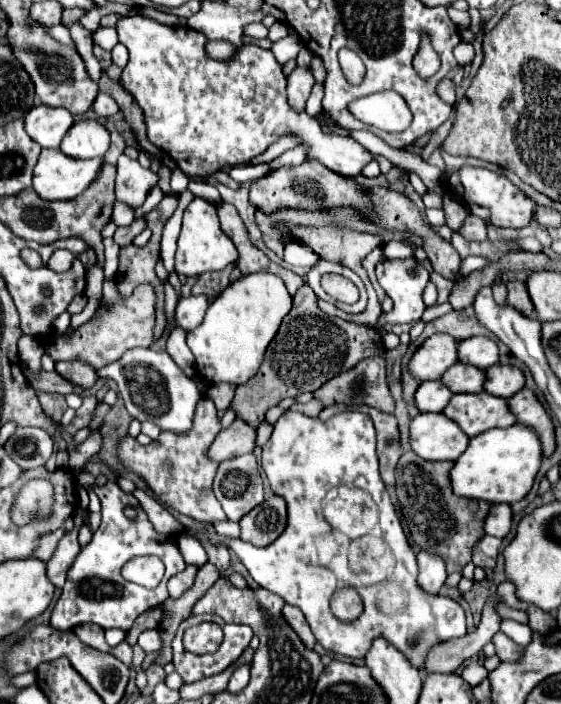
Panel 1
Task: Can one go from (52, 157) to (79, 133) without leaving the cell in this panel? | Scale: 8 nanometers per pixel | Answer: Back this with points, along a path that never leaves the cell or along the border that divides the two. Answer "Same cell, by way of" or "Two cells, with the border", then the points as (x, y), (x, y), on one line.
Two cells, with the border (59, 148), (64, 154), (77, 159), (92, 159), (98, 156), (105, 156)

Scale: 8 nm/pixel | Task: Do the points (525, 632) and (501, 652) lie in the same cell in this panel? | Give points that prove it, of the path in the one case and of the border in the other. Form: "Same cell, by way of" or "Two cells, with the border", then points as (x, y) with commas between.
Two cells, with the border (500, 631), (502, 631), (506, 636), (508, 636), (510, 640), (513, 640), (516, 644), (519, 644), (523, 647)

